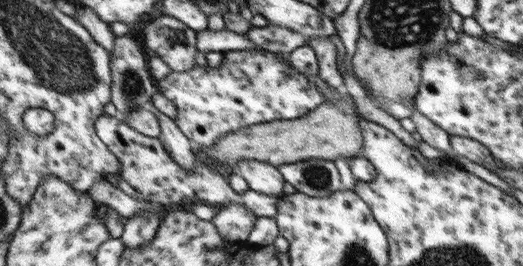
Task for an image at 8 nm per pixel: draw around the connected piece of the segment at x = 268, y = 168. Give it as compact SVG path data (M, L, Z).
M240 160L234 167L246 181L251 190L265 196L281 196L285 179L278 167L258 160Z

